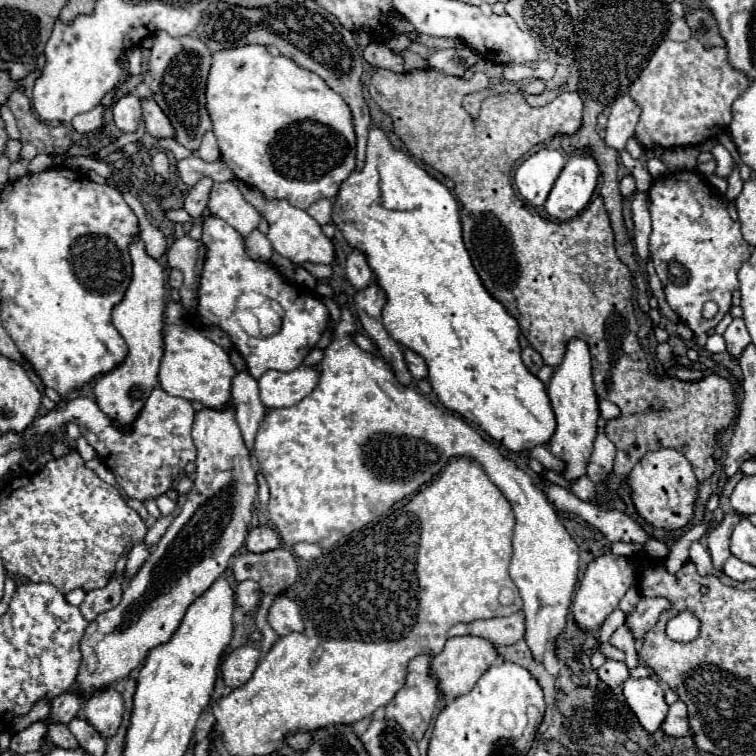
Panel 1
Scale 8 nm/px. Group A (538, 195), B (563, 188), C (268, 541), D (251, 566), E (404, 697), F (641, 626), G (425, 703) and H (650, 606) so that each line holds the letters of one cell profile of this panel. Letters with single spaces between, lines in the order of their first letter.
A
B
C
D
E G
F H

